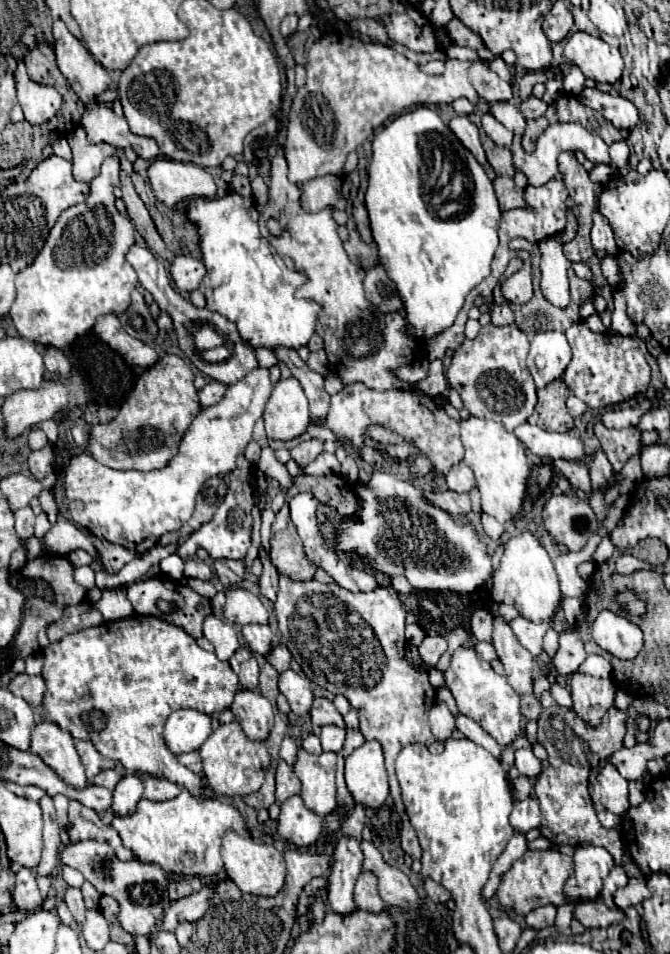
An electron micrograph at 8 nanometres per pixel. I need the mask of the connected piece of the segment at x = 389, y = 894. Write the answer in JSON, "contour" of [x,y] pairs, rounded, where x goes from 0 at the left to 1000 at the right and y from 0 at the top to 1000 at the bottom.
{"contour":[[[540,881],[537,889],[543,893],[543,912],[555,912],[564,918],[564,935],[579,950],[630,952],[624,935],[600,912],[579,908],[555,883]]]}

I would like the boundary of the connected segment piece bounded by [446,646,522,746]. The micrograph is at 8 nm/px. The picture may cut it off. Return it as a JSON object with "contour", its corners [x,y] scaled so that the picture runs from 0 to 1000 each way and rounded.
{"contour":[[[684,679],[666,702],[666,719],[681,732],[684,744],[710,755],[746,782],[761,782],[776,771],[776,738],[773,727],[755,717],[752,709],[737,706],[731,694],[713,690],[707,679]]]}

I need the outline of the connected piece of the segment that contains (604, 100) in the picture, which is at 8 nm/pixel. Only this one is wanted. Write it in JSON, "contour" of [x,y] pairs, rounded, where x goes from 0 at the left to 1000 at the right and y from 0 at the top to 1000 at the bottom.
{"contour":[[[872,92],[863,101],[863,105],[884,113],[893,115],[904,126],[910,126],[922,136],[940,136],[952,130],[952,115],[943,107],[922,99],[904,99],[896,96],[893,92]]]}

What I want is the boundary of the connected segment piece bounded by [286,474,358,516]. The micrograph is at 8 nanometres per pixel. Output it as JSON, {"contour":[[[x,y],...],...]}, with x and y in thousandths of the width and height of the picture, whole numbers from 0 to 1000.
{"contour":[[[507,497],[442,501],[439,512],[428,515],[427,525],[431,526],[445,516],[469,518],[481,528],[501,532],[510,541],[522,541],[534,532],[534,522],[531,522],[528,509],[519,507]]]}

